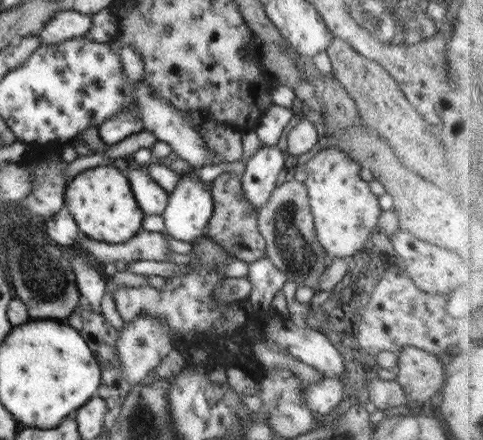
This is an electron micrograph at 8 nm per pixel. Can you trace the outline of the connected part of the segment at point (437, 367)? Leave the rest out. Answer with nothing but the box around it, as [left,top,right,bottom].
[396,346,444,406]

